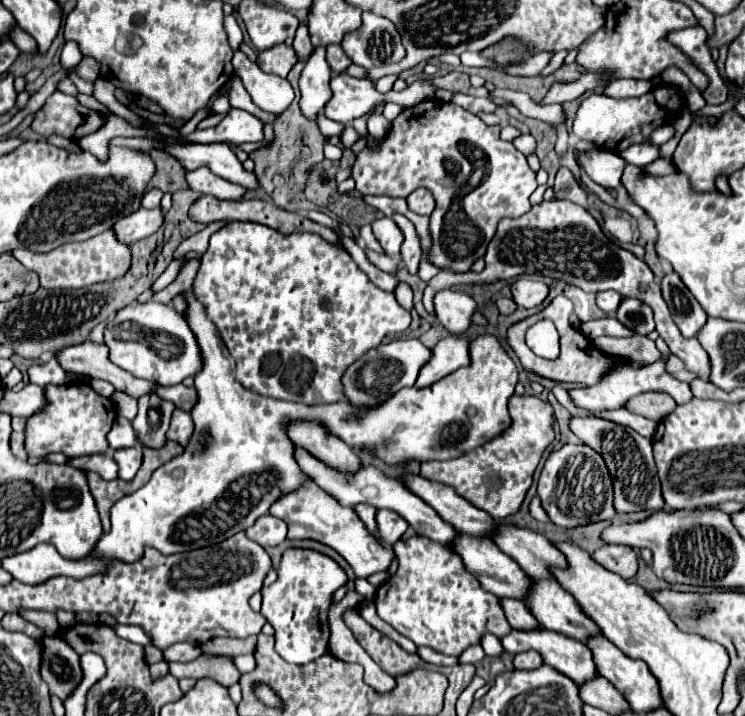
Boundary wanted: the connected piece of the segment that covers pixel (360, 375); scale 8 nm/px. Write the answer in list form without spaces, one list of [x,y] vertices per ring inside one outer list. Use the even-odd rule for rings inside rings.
[[[408,338],[408,340],[394,340],[390,344],[380,344],[380,348],[366,352],[358,362],[354,362],[346,370],[342,384],[344,384],[344,394],[352,404],[378,404],[378,400],[384,400],[386,396],[394,394],[398,388],[414,386],[416,376],[420,368],[430,360],[432,350],[426,348],[418,338]]]

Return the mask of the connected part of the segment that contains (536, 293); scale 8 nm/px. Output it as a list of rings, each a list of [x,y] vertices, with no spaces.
[[[518,278],[512,284],[512,296],[520,308],[536,308],[548,296],[548,286],[544,282]]]

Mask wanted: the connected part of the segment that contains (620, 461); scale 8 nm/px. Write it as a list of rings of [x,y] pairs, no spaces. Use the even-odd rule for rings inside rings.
[[[574,416],[570,420],[570,430],[592,450],[598,450],[604,456],[606,466],[614,484],[614,508],[618,514],[624,512],[640,512],[640,510],[660,510],[664,506],[664,498],[660,492],[660,480],[656,472],[656,464],[652,458],[652,442],[628,426],[620,426],[616,422],[604,418],[580,418]]]

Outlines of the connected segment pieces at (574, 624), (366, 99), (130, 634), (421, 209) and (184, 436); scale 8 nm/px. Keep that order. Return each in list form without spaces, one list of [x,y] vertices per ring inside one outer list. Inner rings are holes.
[[[534,580],[534,588],[530,590],[526,604],[532,610],[532,614],[538,618],[540,626],[546,630],[554,630],[578,642],[588,642],[590,638],[602,636],[602,630],[598,628],[598,624],[588,614],[584,614],[584,610],[574,600],[574,596],[570,596],[556,580]]]
[[[348,74],[334,76],[330,88],[334,96],[328,100],[324,114],[326,118],[342,124],[350,124],[352,120],[372,110],[380,100],[384,100],[384,96],[376,92],[370,80],[358,80]]]
[[[108,624],[114,628],[114,632],[120,636],[120,638],[126,638],[128,642],[136,642],[140,646],[146,646],[150,644],[150,638],[146,634],[142,634],[142,630],[138,630],[138,626],[122,626],[122,624]]]
[[[426,188],[414,190],[414,192],[406,198],[406,202],[408,202],[408,208],[410,208],[412,212],[416,212],[416,214],[430,216],[430,212],[434,210],[434,198],[432,198],[432,194],[430,194]]]
[[[176,408],[174,414],[172,414],[172,422],[170,422],[170,428],[166,432],[166,438],[174,440],[174,442],[180,442],[182,446],[186,446],[186,440],[190,438],[192,428],[194,428],[194,424],[190,420],[190,414],[186,410]]]

